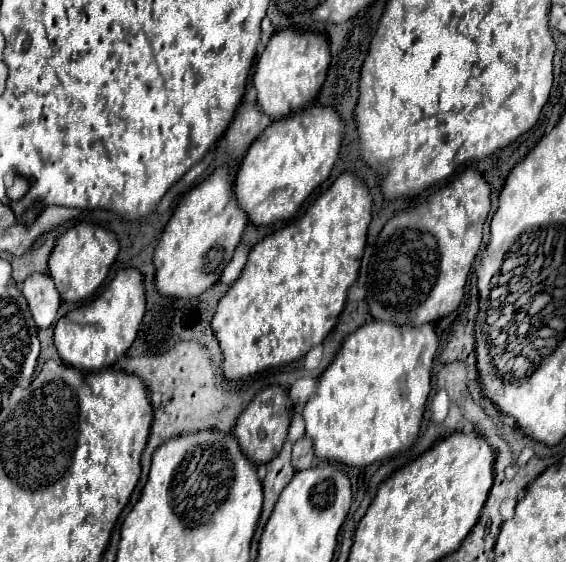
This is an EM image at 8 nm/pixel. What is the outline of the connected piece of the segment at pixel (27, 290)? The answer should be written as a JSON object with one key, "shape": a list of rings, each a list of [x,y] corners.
{"shape":[[[36,273],[30,275],[22,283],[22,295],[28,301],[30,313],[40,329],[46,329],[54,323],[58,307],[60,307],[60,295],[46,273]]]}

